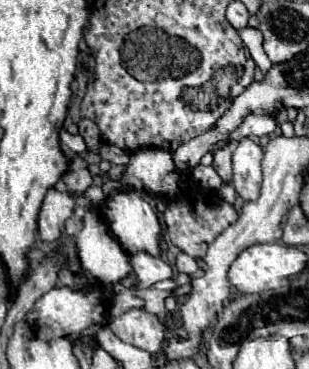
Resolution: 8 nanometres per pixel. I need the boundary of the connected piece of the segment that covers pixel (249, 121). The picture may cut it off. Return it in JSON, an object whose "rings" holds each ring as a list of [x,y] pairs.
{"rings":[[[275,109],[275,115],[273,113],[265,113],[265,115],[257,115],[257,117],[247,117],[235,131],[231,131],[227,135],[227,141],[239,141],[243,137],[265,137],[265,135],[271,135],[275,131],[275,125],[277,125],[277,115],[279,115],[281,109]]]}

